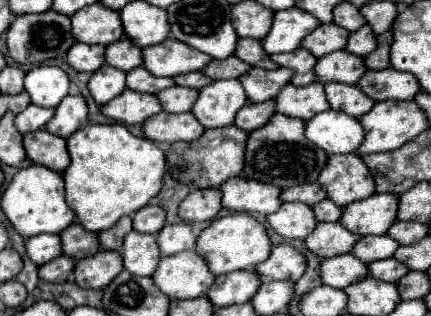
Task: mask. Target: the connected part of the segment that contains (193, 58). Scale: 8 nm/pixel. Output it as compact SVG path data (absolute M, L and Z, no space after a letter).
M176 38L166 40L158 46L148 46L144 52L144 68L154 72L154 76L178 76L202 70L206 64L212 62L210 56L204 52L178 42Z

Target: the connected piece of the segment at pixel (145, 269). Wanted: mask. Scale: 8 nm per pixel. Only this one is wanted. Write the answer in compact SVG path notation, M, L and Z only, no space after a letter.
M132 230L124 240L124 268L134 276L152 276L162 254L154 234L142 234Z

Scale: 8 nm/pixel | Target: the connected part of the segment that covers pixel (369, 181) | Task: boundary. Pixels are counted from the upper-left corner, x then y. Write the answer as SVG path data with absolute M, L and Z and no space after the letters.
M330 156L326 168L318 176L318 184L326 188L328 198L332 198L340 208L350 202L368 198L374 194L374 178L360 156Z

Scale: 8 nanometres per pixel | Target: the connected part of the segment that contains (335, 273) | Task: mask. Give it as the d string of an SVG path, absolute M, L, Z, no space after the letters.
M352 254L322 260L322 282L333 288L346 288L368 276L368 264Z

